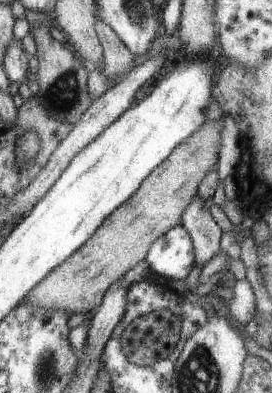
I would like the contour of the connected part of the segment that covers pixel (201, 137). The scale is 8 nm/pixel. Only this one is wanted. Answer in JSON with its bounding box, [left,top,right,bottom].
[22,120,222,316]

